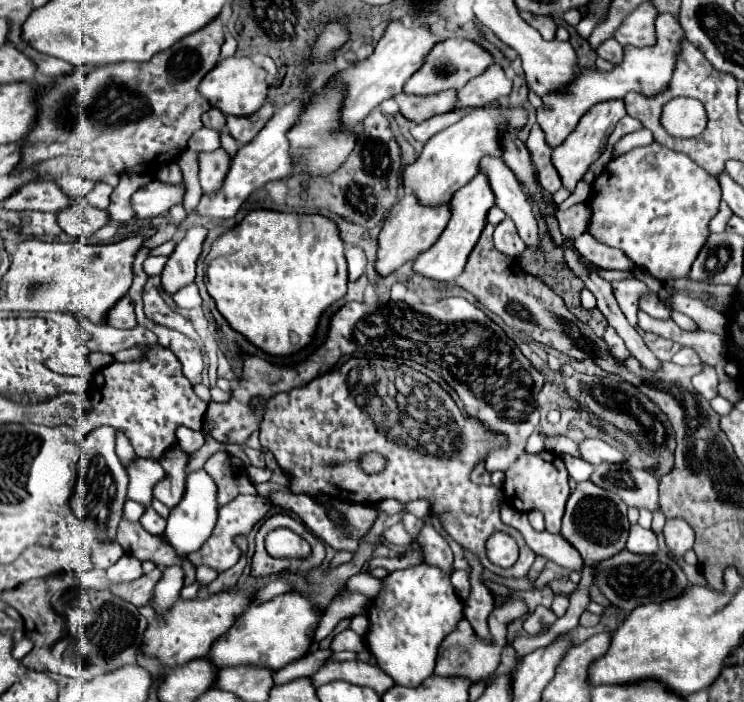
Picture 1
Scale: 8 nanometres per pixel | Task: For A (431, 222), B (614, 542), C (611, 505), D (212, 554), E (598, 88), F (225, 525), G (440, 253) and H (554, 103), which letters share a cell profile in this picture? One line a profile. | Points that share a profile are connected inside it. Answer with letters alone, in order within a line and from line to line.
A
B C
D F
E H
G

